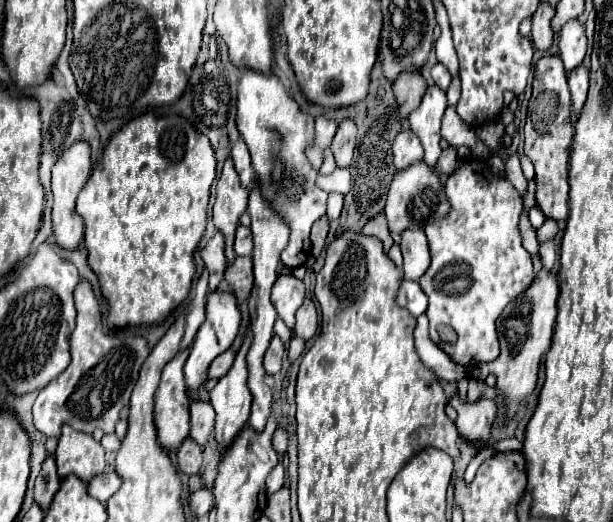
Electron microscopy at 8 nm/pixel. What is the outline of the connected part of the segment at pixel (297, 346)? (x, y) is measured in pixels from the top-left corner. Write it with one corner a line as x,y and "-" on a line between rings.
293,336
293,338
291,338
291,342
289,342
289,350
287,350
289,360
291,360
291,362
293,362
293,360
297,360
297,358
299,358
299,354
303,352
303,348
305,348
305,340
301,340
299,336

